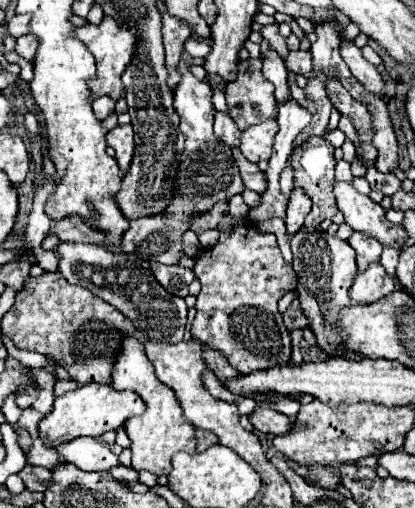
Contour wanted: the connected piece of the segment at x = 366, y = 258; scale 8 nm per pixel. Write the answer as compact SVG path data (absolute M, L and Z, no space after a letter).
M353 232L353 236L349 238L349 244L357 252L359 272L363 272L371 262L377 262L381 256L381 250L383 250L381 242L367 238L367 236L361 236L361 232Z

